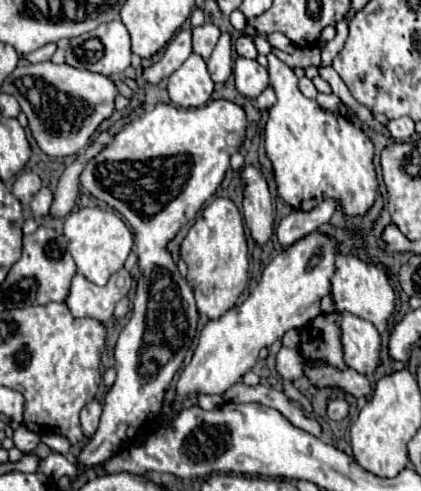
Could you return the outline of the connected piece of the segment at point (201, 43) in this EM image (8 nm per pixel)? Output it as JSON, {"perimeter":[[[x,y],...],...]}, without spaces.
{"perimeter":[[[204,24],[204,26],[192,28],[190,32],[192,32],[192,50],[194,50],[194,54],[208,60],[214,46],[216,46],[216,42],[218,42],[220,30],[216,26],[212,26],[212,24]]]}

